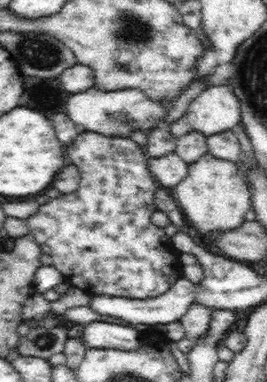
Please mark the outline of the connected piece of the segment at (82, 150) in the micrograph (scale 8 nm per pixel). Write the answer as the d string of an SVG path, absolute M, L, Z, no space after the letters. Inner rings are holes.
M81 131L71 144L66 145L66 153L80 172L78 189L50 199L26 219L30 235L42 252L52 258L52 263L65 280L88 295L129 296L132 299L164 295L178 279L184 277L184 273L180 266L180 254L171 237L164 232L164 228L150 220L157 210L154 195L158 183L149 170L150 157L145 148L131 138L106 137Z

